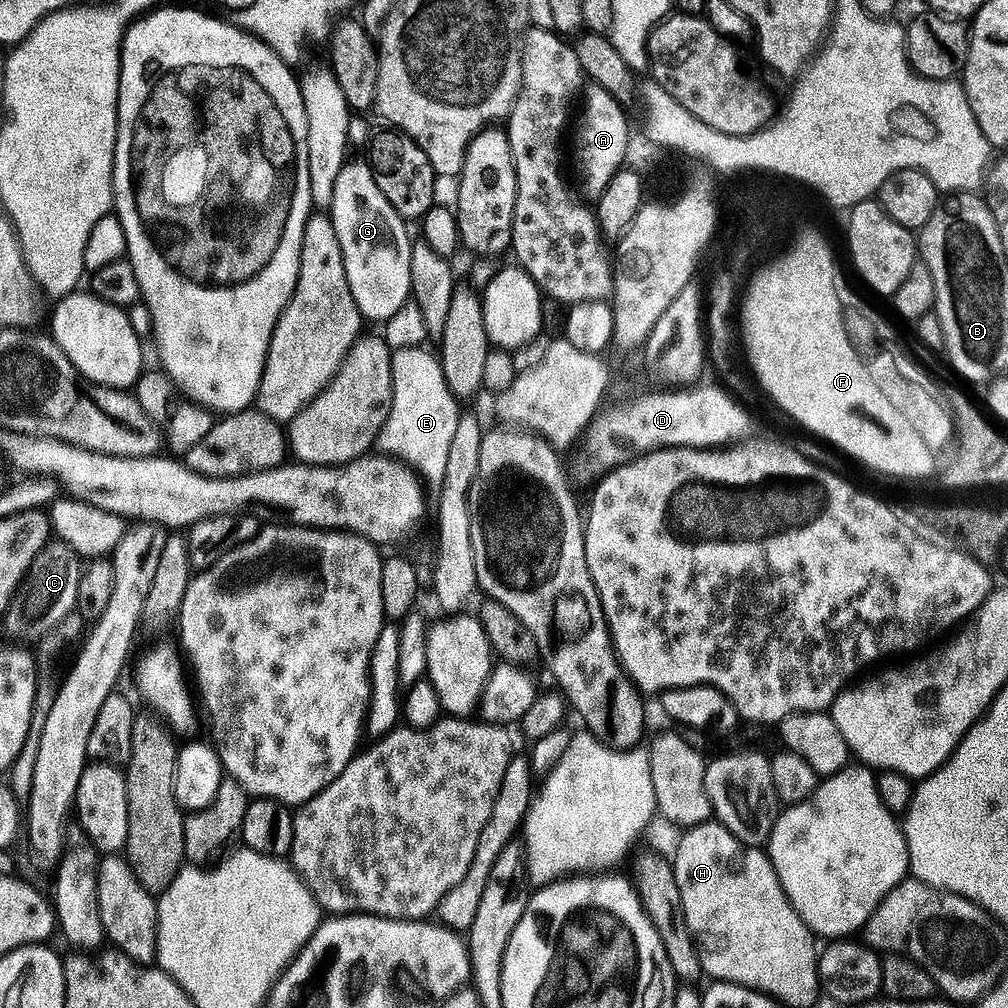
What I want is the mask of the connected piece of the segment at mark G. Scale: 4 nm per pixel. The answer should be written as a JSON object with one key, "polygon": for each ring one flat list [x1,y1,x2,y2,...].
{"polygon":[[345,171,334,185,334,202,330,215,334,222,334,230,338,230,338,242,342,242,342,258,346,258,346,278,350,282,350,290,354,294,354,302,358,302,358,310,364,315,365,321,380,320,387,322,402,310,402,306,410,303,412,296,410,262,413,237,408,237,409,225,390,206,386,194,382,194,380,184,374,182,374,172]]}

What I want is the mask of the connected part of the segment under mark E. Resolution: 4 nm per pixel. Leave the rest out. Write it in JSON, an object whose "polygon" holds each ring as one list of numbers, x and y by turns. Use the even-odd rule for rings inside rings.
{"polygon":[[421,346,419,348,397,348,393,351,394,398,386,426,380,431,378,448,383,455,408,465,413,472,422,477,423,483,429,489,440,490,446,478,450,446,453,445,455,436,458,401,446,382,446,374,440,365,439,355,435,351,427,352,426,349,427,347]]}

